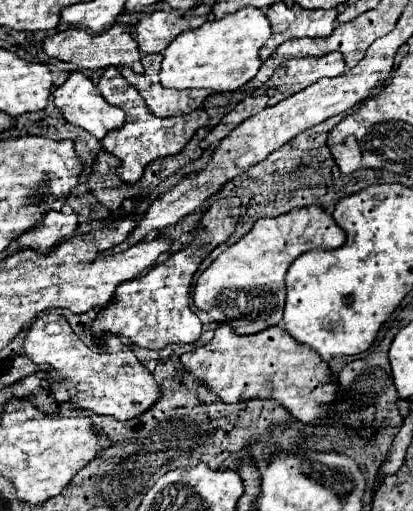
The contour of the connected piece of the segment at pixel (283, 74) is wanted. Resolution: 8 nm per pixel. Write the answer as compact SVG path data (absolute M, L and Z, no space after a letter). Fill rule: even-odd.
M329 52L321 58L293 58L287 60L283 66L279 66L275 74L269 78L269 82L257 88L255 94L263 94L269 88L273 88L287 98L311 86L319 78L325 76L333 78L333 76L341 76L343 72L345 72L345 60L341 52Z

